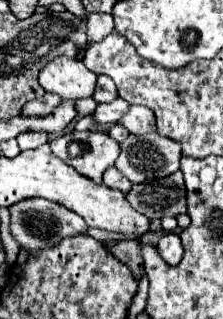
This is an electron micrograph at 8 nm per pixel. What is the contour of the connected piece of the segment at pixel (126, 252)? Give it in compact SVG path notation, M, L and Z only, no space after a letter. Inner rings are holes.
M124 240L124 242L116 242L110 252L120 260L120 262L126 262L130 266L130 270L134 272L136 280L140 278L140 272L142 272L142 246L140 242L136 240Z

